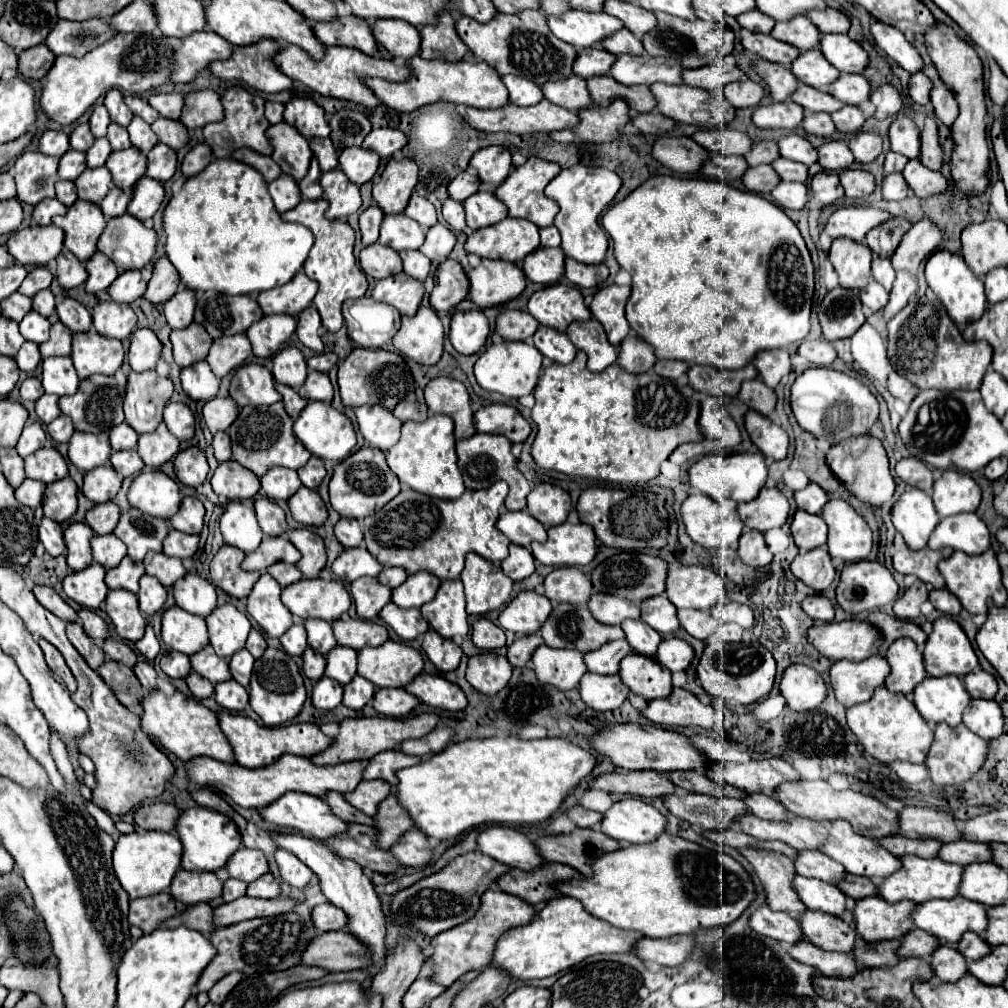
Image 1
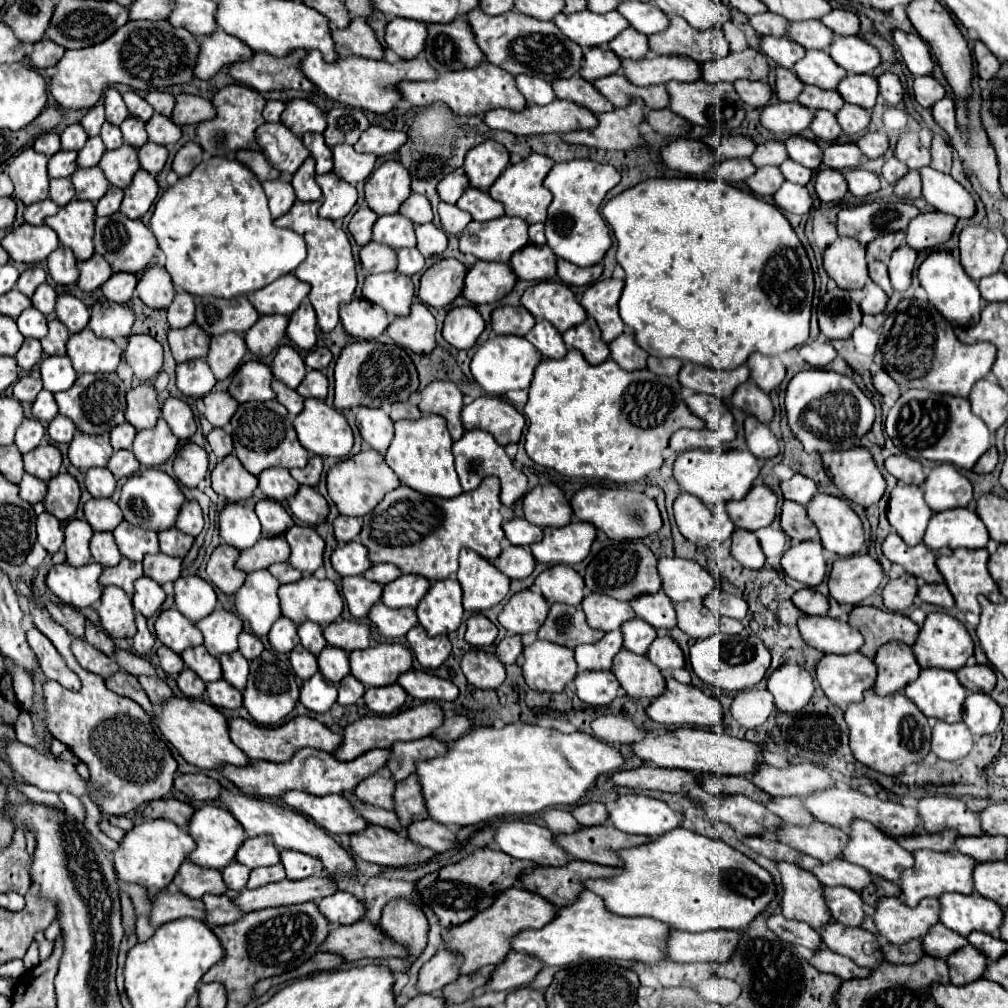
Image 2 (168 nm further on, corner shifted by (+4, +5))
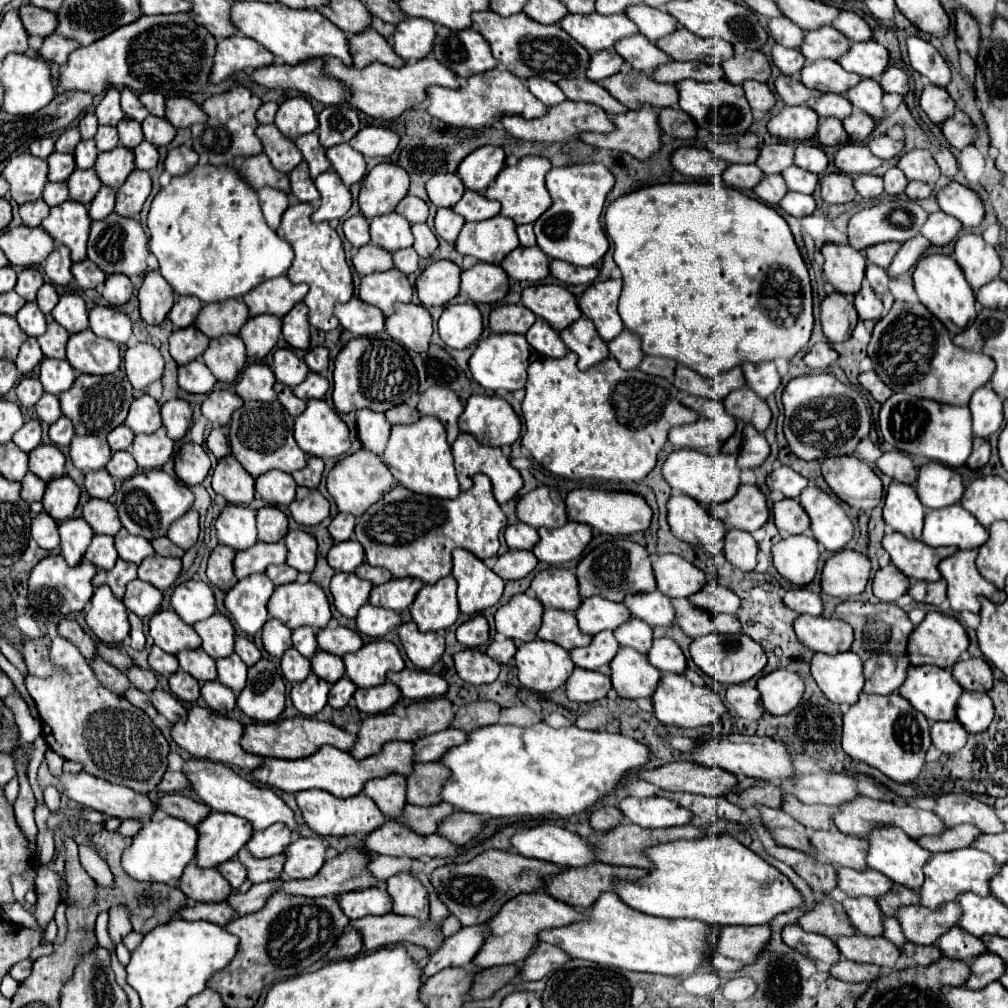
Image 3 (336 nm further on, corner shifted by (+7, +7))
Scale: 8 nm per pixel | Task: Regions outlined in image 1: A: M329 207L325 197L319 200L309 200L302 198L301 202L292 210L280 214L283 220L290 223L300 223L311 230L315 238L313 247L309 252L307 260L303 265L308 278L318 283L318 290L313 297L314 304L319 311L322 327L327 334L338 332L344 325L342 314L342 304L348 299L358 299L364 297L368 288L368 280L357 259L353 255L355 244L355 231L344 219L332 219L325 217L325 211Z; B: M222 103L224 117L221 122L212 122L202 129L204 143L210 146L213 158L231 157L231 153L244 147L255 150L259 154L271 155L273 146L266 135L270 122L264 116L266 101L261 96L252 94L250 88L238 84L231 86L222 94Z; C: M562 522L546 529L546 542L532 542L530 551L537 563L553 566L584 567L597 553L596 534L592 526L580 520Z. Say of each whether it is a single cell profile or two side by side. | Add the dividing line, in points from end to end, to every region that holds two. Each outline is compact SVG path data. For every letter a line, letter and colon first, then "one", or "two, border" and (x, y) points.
A: one
B: one
C: one

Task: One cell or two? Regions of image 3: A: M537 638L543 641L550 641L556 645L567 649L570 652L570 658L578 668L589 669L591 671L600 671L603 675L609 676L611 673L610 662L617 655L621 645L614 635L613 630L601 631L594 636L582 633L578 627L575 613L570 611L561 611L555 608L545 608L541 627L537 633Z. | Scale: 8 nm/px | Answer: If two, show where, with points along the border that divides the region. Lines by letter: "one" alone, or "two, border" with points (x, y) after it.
A: two, border (592, 636), (588, 644), (572, 648), (569, 651)

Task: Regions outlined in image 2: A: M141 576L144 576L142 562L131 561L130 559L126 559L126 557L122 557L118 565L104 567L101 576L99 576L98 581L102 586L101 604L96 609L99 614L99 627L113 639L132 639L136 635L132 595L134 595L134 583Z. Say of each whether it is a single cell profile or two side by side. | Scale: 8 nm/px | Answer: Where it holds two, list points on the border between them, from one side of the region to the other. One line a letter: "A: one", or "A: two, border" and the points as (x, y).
A: two, border (102, 588), (108, 585), (117, 586), (131, 598)

